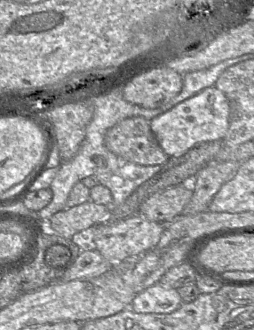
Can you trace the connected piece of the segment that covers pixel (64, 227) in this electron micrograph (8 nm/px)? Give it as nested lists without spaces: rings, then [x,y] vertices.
[[[89,200],[53,214],[49,225],[55,234],[71,239],[76,233],[112,220],[112,207]]]

